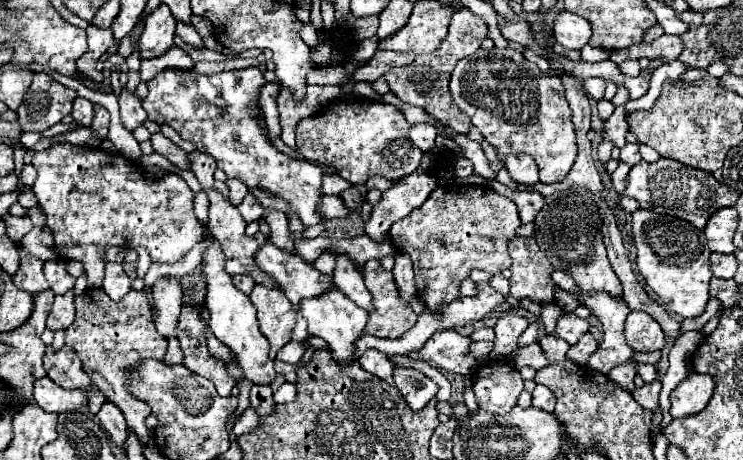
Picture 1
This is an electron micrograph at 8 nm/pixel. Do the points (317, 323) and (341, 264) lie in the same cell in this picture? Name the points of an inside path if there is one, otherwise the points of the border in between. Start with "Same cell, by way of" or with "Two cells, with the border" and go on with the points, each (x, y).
Two cells, with the border (333, 285), (336, 285), (340, 292), (343, 292), (350, 298), (356, 306), (363, 308), (369, 313)

